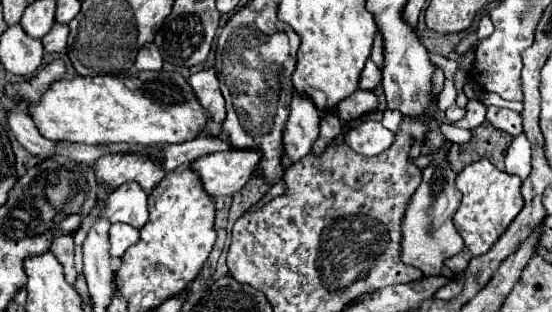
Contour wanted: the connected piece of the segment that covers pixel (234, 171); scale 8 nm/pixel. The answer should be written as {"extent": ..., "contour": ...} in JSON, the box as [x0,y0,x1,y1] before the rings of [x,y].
{"extent":[192,149,262,195],"contour":[[[232,149],[226,153],[212,153],[198,159],[192,169],[200,175],[204,189],[212,195],[234,195],[256,173],[262,151],[258,149]]]}

